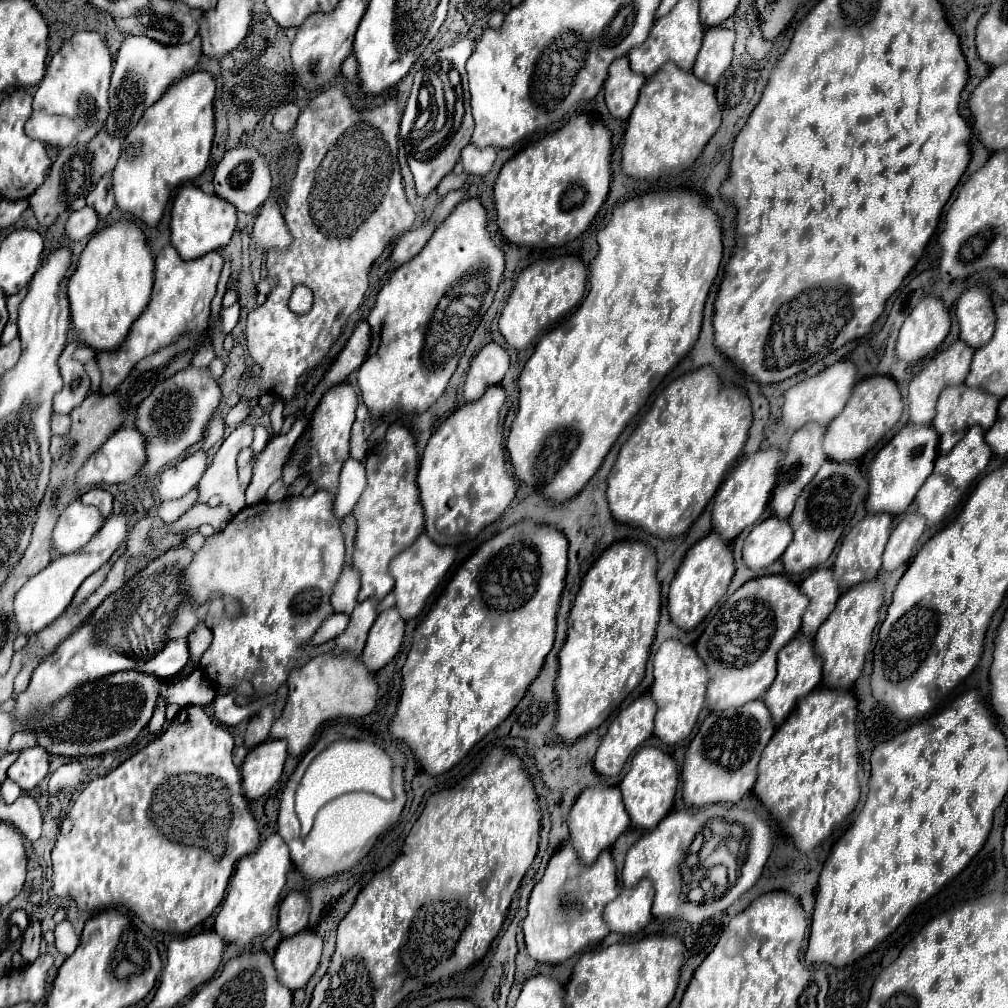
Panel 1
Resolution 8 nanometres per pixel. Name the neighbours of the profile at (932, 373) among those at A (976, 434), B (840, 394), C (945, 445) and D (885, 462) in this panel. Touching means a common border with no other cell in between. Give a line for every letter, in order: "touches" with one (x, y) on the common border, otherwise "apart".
A: apart
B: apart
C: touches (938, 397)
D: touches (922, 425)

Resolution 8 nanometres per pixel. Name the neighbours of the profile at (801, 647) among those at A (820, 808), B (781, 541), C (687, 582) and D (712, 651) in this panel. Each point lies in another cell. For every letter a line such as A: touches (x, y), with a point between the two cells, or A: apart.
A: touches (797, 703)
B: apart
C: apart
D: touches (775, 663)

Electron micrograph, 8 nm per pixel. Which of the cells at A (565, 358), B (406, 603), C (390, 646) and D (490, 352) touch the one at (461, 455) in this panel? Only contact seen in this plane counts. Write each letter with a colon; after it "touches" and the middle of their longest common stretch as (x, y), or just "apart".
A: touches (511, 466)
B: touches (437, 542)
C: apart
D: touches (484, 393)

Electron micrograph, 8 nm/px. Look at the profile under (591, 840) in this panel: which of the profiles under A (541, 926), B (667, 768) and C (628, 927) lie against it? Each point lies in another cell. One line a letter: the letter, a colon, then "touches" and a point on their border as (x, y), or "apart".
A: touches (579, 858)
B: touches (624, 805)
C: apart

